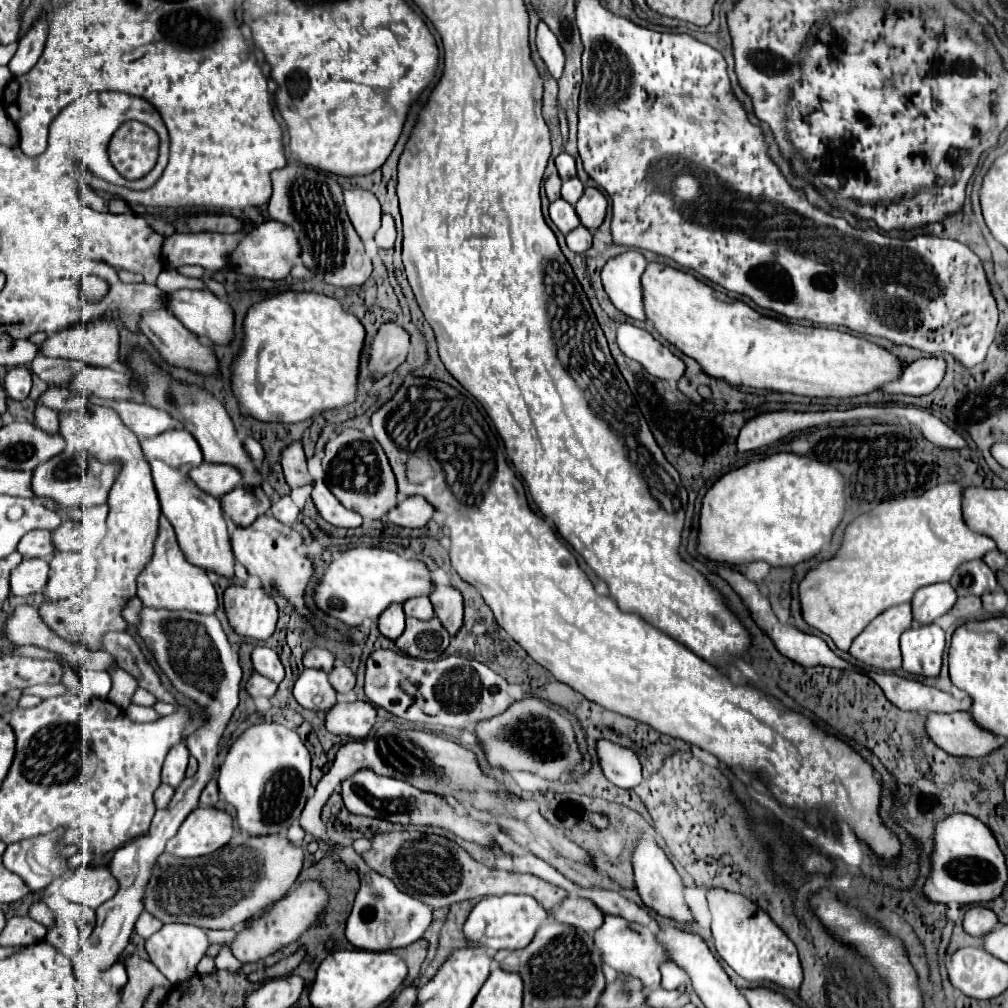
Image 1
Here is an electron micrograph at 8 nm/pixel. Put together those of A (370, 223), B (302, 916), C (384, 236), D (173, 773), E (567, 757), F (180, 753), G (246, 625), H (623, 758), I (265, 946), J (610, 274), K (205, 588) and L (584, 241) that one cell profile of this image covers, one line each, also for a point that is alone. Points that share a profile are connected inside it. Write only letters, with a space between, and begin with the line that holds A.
A
B I
C
D F
E
G
H
J
K
L

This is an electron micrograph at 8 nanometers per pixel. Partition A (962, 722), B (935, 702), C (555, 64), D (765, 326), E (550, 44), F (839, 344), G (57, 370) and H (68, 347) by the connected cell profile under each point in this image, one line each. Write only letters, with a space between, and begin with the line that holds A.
A
B
C E
D F
G
H

